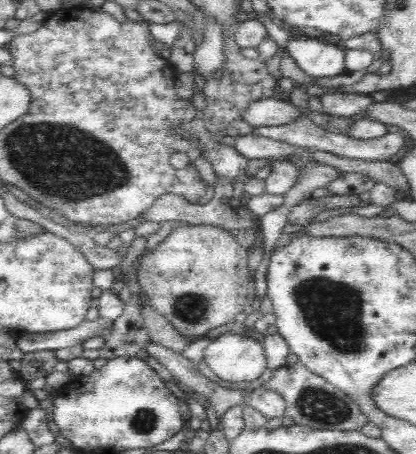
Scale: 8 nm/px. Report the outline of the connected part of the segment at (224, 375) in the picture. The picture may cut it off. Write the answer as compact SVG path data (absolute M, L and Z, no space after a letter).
M223 334L203 352L203 361L225 382L257 380L267 367L262 344L251 338Z

